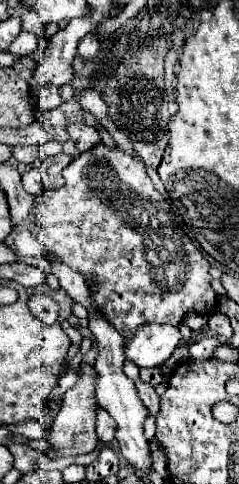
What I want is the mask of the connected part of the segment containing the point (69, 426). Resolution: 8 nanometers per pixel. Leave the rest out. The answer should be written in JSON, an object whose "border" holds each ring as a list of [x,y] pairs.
{"border":[[[81,365],[81,373],[83,379],[77,381],[75,387],[71,387],[61,403],[61,411],[55,417],[47,441],[49,441],[49,451],[47,455],[51,459],[55,457],[65,457],[65,455],[81,455],[81,453],[91,453],[97,447],[97,435],[95,435],[95,409],[97,409],[97,401],[95,401],[95,393],[93,393],[93,367],[89,365]]]}

